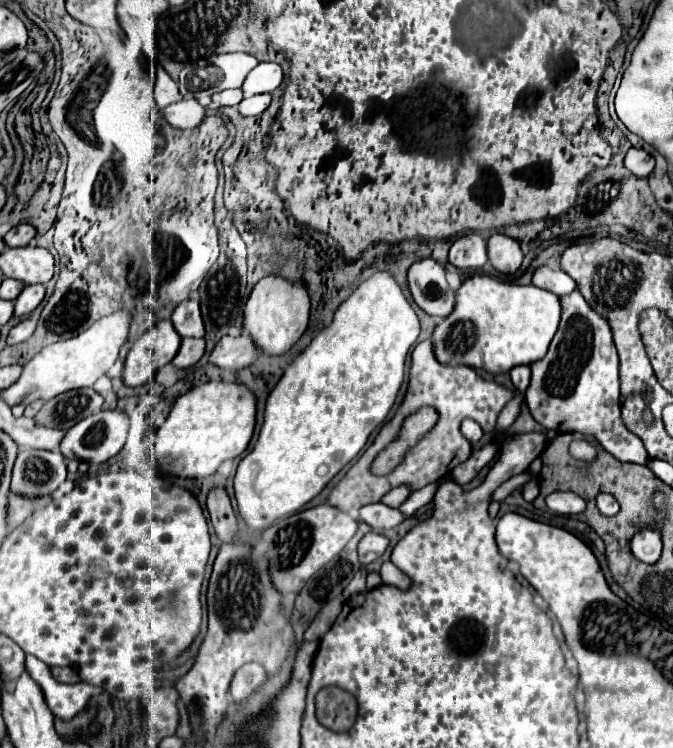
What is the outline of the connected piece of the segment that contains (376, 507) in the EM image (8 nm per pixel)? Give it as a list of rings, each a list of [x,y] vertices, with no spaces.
[[[368,504],[358,510],[358,520],[366,522],[368,526],[372,526],[374,530],[380,532],[384,528],[398,526],[404,520],[404,516],[398,510],[388,508],[384,504]]]

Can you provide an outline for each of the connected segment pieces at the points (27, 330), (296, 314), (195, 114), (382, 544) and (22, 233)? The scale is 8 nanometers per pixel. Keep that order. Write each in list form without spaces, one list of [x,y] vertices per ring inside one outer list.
[[[28,316],[28,318],[22,318],[8,334],[8,344],[18,344],[18,342],[24,342],[28,336],[32,336],[32,332],[36,330],[36,324],[38,320],[34,316]]]
[[[266,276],[254,286],[254,290],[246,302],[246,308],[244,308],[242,324],[262,354],[282,356],[304,334],[304,330],[308,326],[308,316],[310,316],[310,298],[308,298],[304,284],[288,282],[278,276]]]
[[[182,98],[168,108],[160,108],[164,120],[174,128],[196,128],[204,118],[204,108],[194,98]]]
[[[376,532],[366,534],[366,536],[360,540],[360,544],[358,544],[360,564],[366,566],[366,564],[374,562],[376,558],[380,558],[380,556],[386,552],[388,544],[390,544],[390,540],[388,540],[386,536],[382,536],[382,534],[376,534]]]
[[[18,224],[14,226],[6,236],[4,236],[4,242],[12,248],[16,246],[28,246],[28,242],[36,236],[36,228],[32,224]]]

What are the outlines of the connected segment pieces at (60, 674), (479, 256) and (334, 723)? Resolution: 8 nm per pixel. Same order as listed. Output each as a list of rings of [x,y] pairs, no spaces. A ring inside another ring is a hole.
[[[52,668],[52,676],[58,680],[58,682],[66,682],[66,684],[74,684],[74,682],[80,682],[78,674],[74,668]]]
[[[480,234],[460,236],[450,248],[450,264],[460,270],[476,270],[488,262],[488,244]]]
[[[322,688],[316,696],[316,716],[334,732],[348,732],[358,716],[356,698],[342,688]]]

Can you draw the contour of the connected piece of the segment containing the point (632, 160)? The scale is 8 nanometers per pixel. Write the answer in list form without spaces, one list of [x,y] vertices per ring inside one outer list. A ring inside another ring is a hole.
[[[630,148],[626,158],[624,158],[624,166],[636,178],[648,178],[648,174],[654,170],[654,158],[648,152],[644,152],[644,150]]]

